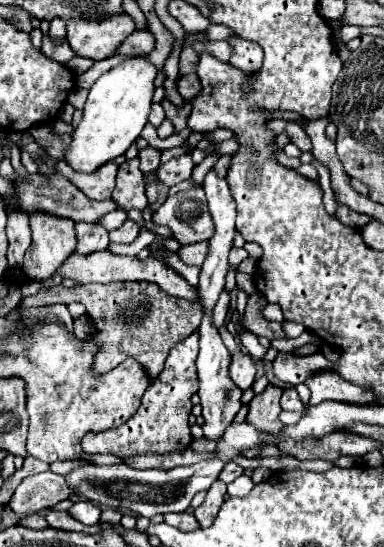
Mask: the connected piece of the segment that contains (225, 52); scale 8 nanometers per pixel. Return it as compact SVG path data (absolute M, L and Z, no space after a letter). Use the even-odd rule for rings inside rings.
M204 41L204 43L196 43L194 45L194 49L200 53L200 51L204 51L204 49L208 49L208 51L212 51L220 61L228 61L230 59L230 55L232 55L232 49L230 49L232 45L230 43L226 43L226 41L214 41L214 43L210 43L210 41Z

